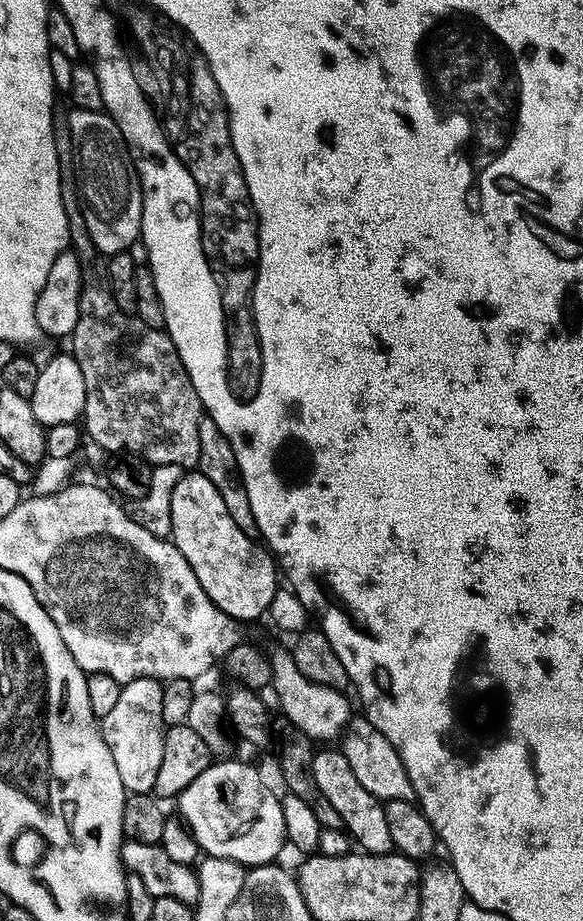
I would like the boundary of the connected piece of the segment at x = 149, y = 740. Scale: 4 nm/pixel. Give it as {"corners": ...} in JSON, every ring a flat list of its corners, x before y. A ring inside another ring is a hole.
{"corners":[[137,676,121,687,118,702,111,708,110,714,99,721,100,733,106,746,110,746,125,793,146,794,152,792,158,782,166,731,162,718,163,692,164,684,153,676]]}

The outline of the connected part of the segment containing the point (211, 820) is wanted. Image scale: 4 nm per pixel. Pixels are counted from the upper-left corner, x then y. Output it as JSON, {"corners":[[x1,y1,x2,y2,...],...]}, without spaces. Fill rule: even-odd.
{"corners":[[224,758,213,762,178,797,179,815,192,831,201,853,234,860,245,866,270,864,286,848,281,797,264,785,264,780,248,764]]}

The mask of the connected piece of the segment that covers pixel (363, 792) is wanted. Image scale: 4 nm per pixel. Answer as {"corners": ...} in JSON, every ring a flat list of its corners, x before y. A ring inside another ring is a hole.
{"corners":[[333,750,333,752,317,751,312,763,312,773,314,774,317,793,324,796,326,802,330,802,330,806,334,806,334,810,338,810,338,818,342,818,344,823,344,832,367,855,389,855,393,851,393,847,390,838,390,826,386,826,383,803,374,794,370,794,370,790,362,787,362,782,358,782,354,770,350,770,350,762,346,762,344,753,339,750]]}

